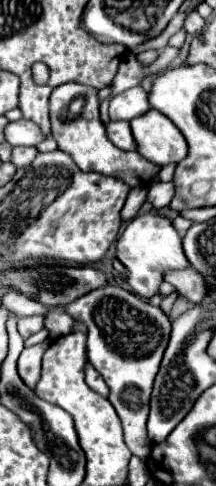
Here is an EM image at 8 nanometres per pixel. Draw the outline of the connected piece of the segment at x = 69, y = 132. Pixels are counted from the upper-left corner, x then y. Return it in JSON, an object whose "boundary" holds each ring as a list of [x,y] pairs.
{"boundary":[[[64,83],[54,89],[50,97],[50,121],[52,121],[52,137],[58,143],[58,149],[70,153],[74,163],[82,171],[96,171],[102,175],[120,177],[130,187],[146,187],[148,181],[158,173],[158,167],[144,159],[140,153],[128,153],[108,139],[104,123],[100,121],[100,99],[98,91],[90,85],[80,83]]]}

